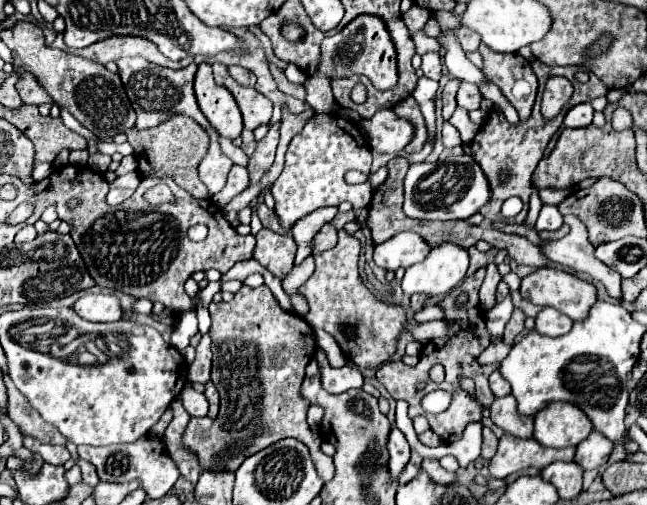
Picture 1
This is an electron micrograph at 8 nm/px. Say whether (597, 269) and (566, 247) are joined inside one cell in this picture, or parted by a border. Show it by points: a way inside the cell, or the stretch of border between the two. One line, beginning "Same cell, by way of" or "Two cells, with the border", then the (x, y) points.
Same cell, by way of (581, 258)

